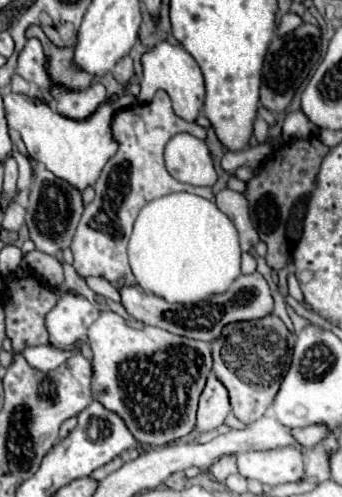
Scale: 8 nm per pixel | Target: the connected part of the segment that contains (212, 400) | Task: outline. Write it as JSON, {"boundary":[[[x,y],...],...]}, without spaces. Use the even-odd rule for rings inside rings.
{"boundary":[[[211,374],[207,378],[207,386],[205,386],[205,390],[203,390],[203,394],[199,398],[199,412],[197,412],[197,428],[195,428],[195,432],[191,432],[191,436],[185,436],[183,440],[175,440],[171,444],[193,442],[199,432],[209,432],[209,430],[219,428],[225,422],[229,412],[231,412],[229,392],[223,386],[223,382],[215,374]]]}

